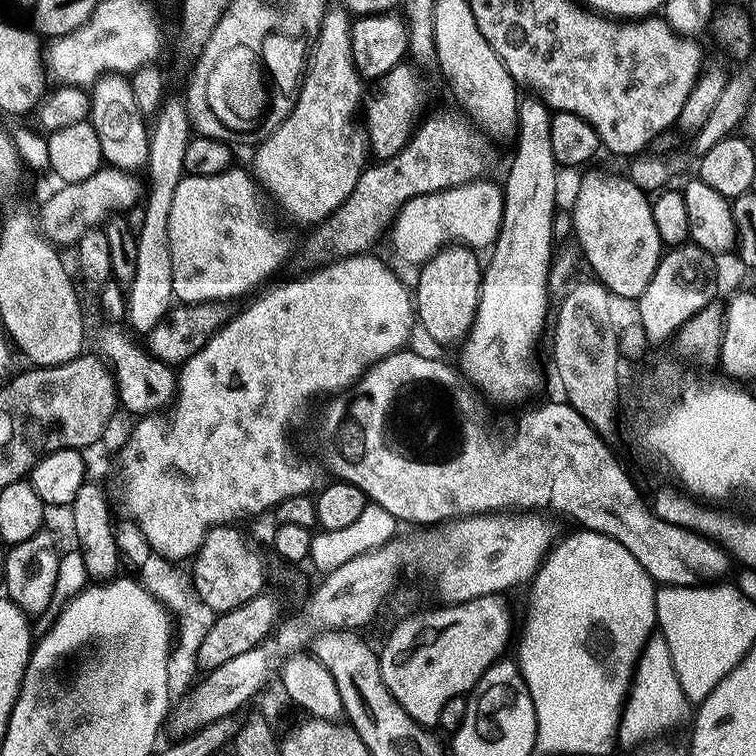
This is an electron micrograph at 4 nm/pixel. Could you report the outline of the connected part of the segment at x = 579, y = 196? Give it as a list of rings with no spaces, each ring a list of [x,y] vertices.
[[[588,172],[580,180],[576,188],[576,205],[572,208],[572,224],[576,227],[576,236],[580,239],[580,248],[593,268],[595,279],[600,281],[616,295],[639,301],[646,290],[650,278],[654,278],[654,270],[662,255],[662,241],[658,234],[658,226],[652,213],[653,201],[646,192],[635,185],[627,175],[615,176],[612,172]]]

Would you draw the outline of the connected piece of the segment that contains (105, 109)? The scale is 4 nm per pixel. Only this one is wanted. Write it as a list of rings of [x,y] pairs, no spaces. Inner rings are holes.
[[[104,73],[91,85],[89,93],[89,123],[94,126],[95,134],[98,136],[101,159],[111,167],[124,171],[141,171],[148,162],[149,133],[140,114],[129,79],[121,73]]]

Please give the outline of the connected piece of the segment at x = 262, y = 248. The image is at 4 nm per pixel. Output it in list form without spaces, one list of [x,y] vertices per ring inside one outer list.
[[[239,166],[227,168],[224,172],[219,172],[217,176],[189,176],[184,174],[174,190],[174,198],[171,199],[171,207],[169,214],[169,256],[172,259],[172,284],[173,297],[177,301],[183,302],[185,305],[214,303],[216,301],[232,302],[235,296],[244,296],[251,288],[262,283],[267,276],[272,276],[284,264],[284,259],[288,256],[288,240],[280,232],[268,228],[268,224],[264,221],[264,216],[260,211],[263,210],[264,204],[260,201],[262,197],[261,189],[258,187],[256,180],[253,179],[251,171],[243,172]]]

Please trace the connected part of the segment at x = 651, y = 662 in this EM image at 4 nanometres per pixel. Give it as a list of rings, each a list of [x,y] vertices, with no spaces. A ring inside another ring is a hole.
[[[654,634],[643,648],[639,662],[633,672],[632,686],[625,701],[624,712],[620,719],[617,741],[623,748],[633,749],[640,743],[650,742],[672,729],[684,716],[688,707],[684,691],[678,683],[670,648],[664,636]]]

